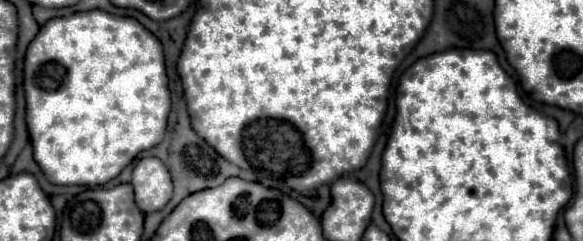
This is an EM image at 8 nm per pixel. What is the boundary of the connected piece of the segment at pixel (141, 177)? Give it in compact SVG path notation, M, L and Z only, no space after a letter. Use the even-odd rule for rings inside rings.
M144 157L132 171L132 187L136 203L144 213L162 209L172 197L172 179L166 165L158 157Z

